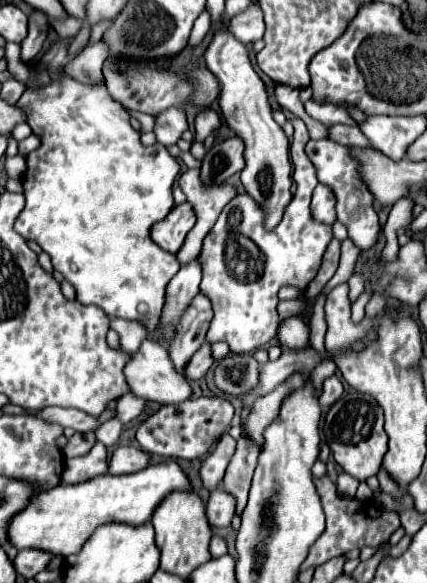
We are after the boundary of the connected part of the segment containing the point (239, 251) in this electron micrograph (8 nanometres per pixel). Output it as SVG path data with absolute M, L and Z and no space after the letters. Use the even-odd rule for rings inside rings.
M290 120L294 126L294 140L290 144L293 160L293 179L297 184L296 194L284 208L282 220L274 230L264 226L266 212L248 194L234 196L218 216L216 224L204 238L198 262L202 266L202 294L212 302L214 318L210 322L206 342L226 342L230 352L248 354L260 346L266 346L278 328L278 290L282 284L306 288L320 270L324 252L332 240L332 226L314 220L310 212L312 192L318 184L316 168L304 154L308 128L302 120ZM230 216L230 226L228 226Z

